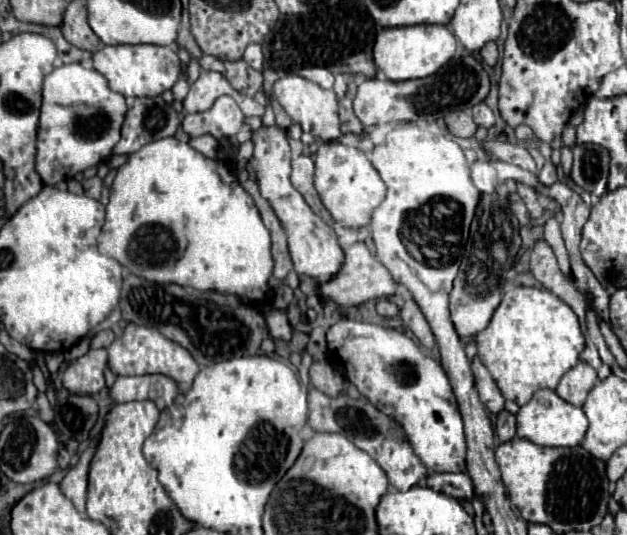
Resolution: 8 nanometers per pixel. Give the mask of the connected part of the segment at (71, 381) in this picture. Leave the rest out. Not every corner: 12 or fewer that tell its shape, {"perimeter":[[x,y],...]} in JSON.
{"perimeter":[[106,350],[70,362],[62,384],[72,394],[104,388]]}

